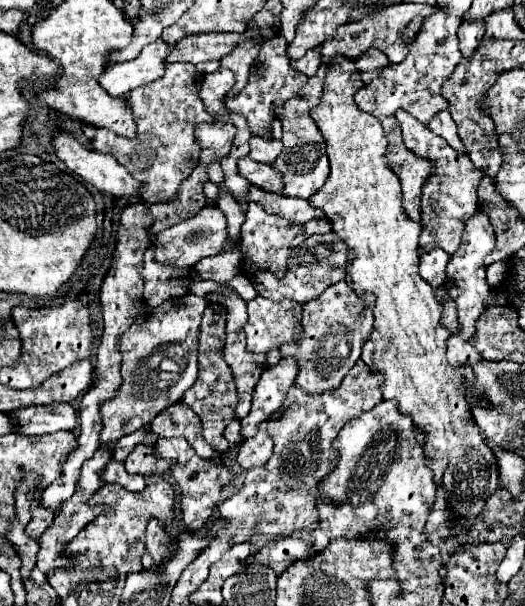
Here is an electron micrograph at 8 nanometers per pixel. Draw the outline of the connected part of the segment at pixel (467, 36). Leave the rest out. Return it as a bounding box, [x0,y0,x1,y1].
[458,22,484,58]

